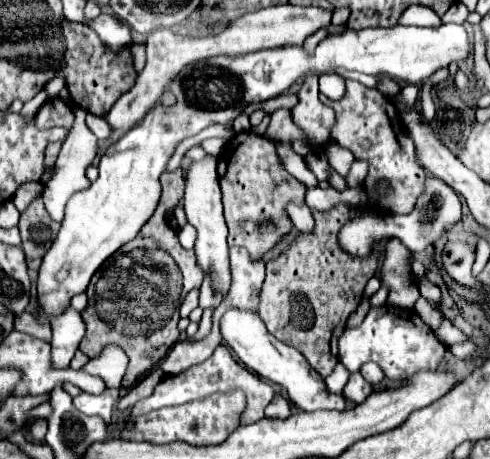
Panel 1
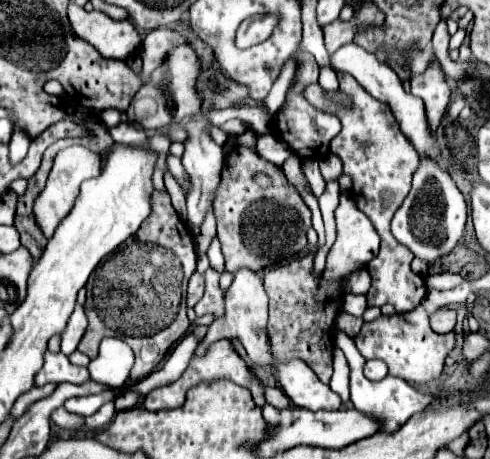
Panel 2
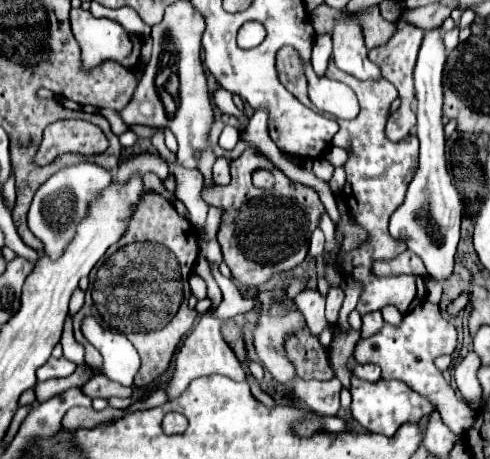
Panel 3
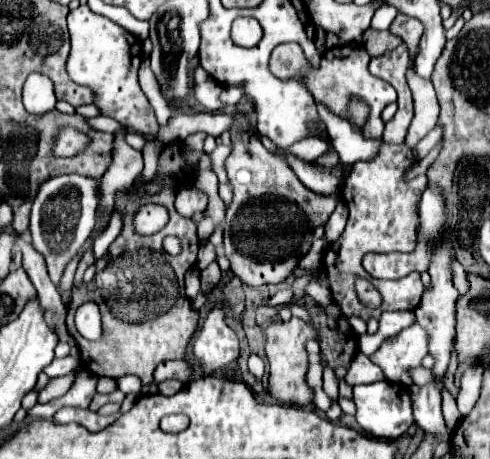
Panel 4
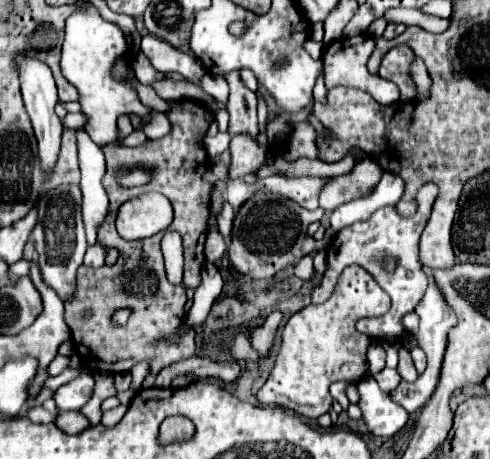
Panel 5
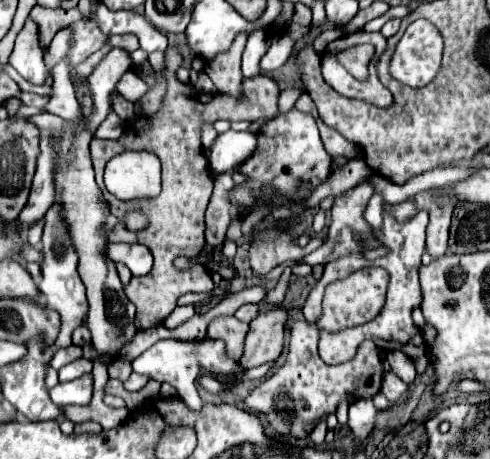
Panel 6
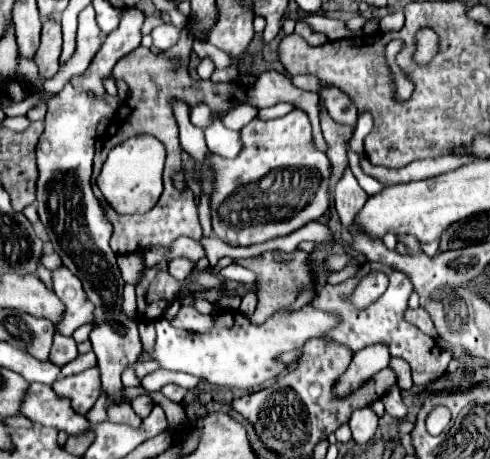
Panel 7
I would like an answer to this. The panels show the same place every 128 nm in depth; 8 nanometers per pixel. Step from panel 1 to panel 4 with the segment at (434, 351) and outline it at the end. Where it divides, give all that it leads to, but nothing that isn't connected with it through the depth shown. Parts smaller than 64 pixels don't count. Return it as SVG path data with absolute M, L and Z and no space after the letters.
M418 322L402 330L400 334L382 342L382 346L370 356L378 364L390 382L414 384L410 370L422 366L424 356L428 356L428 332L420 328Z

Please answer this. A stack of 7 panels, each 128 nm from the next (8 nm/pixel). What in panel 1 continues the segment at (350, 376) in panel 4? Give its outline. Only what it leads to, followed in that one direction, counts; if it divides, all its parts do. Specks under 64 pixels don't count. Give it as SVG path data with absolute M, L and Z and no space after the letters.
M368 362L368 364L364 364L362 368L360 368L360 374L370 382L370 384L380 384L382 380L384 380L384 374L382 374L382 370L374 364L374 362Z

